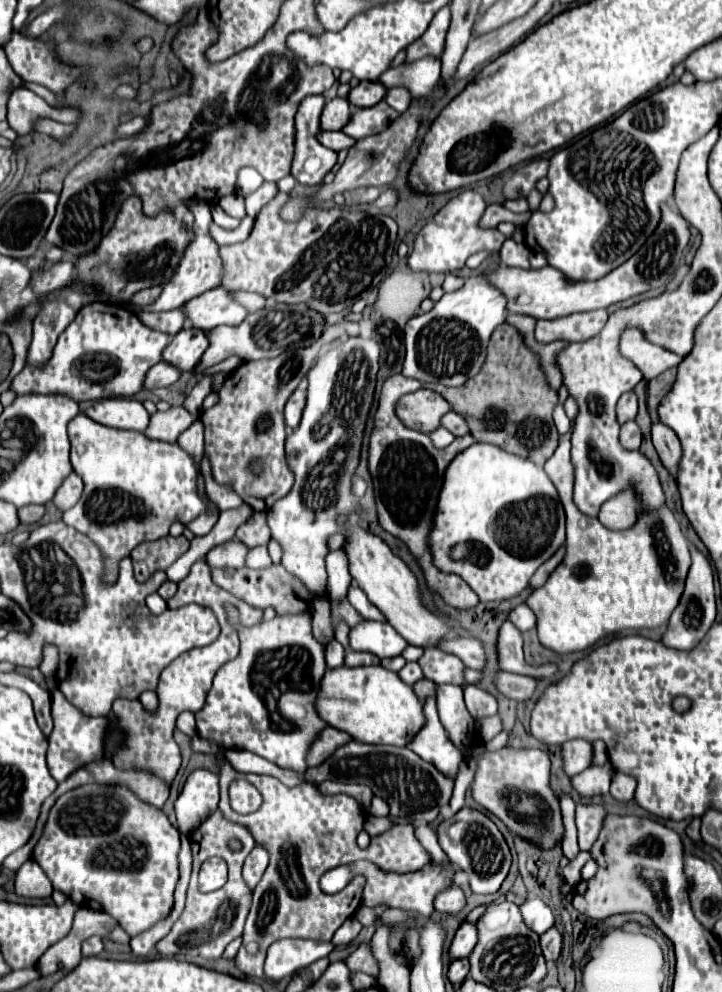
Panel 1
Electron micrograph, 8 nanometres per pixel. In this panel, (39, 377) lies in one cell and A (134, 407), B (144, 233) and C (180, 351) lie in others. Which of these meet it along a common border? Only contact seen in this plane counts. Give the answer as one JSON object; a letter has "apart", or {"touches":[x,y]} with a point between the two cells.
{"A":{"touches":[104,397]},"B":{"touches":[113,301]},"C":{"touches":[165,348]}}

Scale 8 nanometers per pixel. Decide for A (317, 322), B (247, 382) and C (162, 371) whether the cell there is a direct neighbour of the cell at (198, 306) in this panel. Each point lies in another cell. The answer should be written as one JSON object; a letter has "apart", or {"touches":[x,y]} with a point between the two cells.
{"A":{"touches":[228,325]},"B":"apart","C":"apart"}

